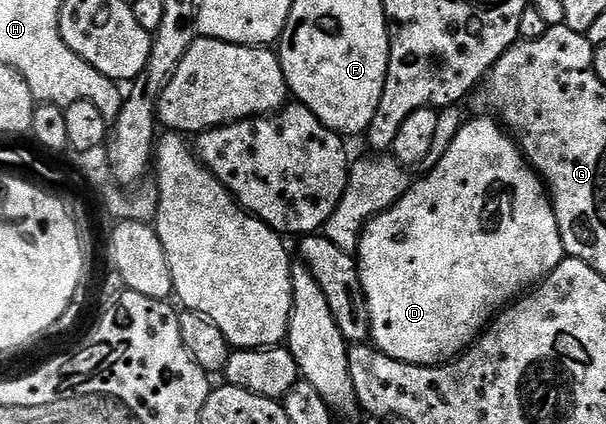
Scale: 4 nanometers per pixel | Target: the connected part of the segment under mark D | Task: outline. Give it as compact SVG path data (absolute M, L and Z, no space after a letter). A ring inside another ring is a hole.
M495 117L472 118L452 138L452 143L444 150L440 159L435 159L436 167L425 178L417 177L412 186L386 212L368 221L364 234L360 237L358 261L362 286L366 292L366 304L370 308L372 321L371 345L386 356L399 362L415 366L443 366L444 363L460 357L487 327L488 323L505 309L513 300L521 297L529 288L548 277L548 273L563 262L566 255L562 236L558 232L558 220L552 207L552 199L544 185L543 178L528 165L520 147L510 137L507 130Z

